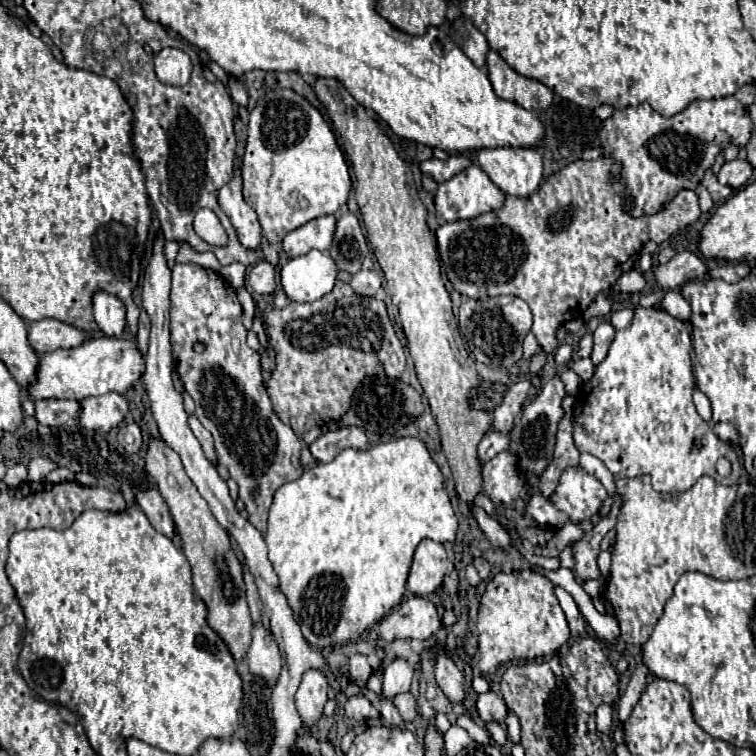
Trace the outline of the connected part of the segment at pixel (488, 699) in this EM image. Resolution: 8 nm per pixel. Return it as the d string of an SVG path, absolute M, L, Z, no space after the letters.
M487 691L487 693L479 695L479 699L477 699L477 711L479 711L479 717L485 723L487 721L499 721L503 725L505 717L507 717L507 705L505 705L503 697L493 693L493 691Z

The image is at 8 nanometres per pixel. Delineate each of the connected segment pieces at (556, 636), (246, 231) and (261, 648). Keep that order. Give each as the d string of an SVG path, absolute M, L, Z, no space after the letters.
M531 569L497 573L485 587L479 607L479 649L473 657L483 675L495 673L501 663L513 659L535 659L557 651L571 634L565 613L553 593L553 583Z
M238 171L236 179L223 185L221 189L217 189L217 201L223 209L223 213L231 219L241 245L255 251L261 243L261 227L257 221L257 213L243 199L242 189L242 175Z
M263 625L253 627L253 643L247 653L247 663L253 675L261 677L269 687L275 687L283 659L273 635Z

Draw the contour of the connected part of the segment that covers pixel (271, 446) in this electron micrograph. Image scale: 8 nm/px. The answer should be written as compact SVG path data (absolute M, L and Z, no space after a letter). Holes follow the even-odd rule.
M177 265L173 267L173 287L171 287L171 345L173 345L173 361L177 367L177 373L185 385L185 391L195 401L195 415L203 423L205 429L211 431L215 441L215 453L219 465L223 465L229 471L229 477L237 481L239 485L239 499L245 503L245 509L249 513L249 521L265 533L267 529L267 511L271 507L271 499L275 491L303 473L301 465L301 441L285 425L273 411L269 395L263 385L261 375L261 363L259 353L253 351L247 341L247 329L241 323L243 309L237 299L235 289L225 283L225 279L211 269L199 267L199 265ZM197 341L203 341L207 345L205 353L195 353L193 345ZM253 487L259 489L259 495L253 497Z

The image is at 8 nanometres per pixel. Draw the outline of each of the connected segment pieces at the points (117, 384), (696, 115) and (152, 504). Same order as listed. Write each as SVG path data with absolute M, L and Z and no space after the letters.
M93 337L73 349L55 349L53 353L43 353L37 365L37 377L27 385L25 395L33 401L37 399L85 399L91 395L105 393L125 393L133 383L137 383L145 373L145 359L137 351L135 341L117 337Z
M721 97L721 99L709 99L709 101L693 101L683 111L679 111L673 117L661 117L657 111L653 111L647 103L641 103L637 107L617 109L609 119L603 121L601 131L601 147L605 149L605 155L615 157L623 163L623 181L627 183L627 193L633 197L633 203L629 205L631 215L651 215L659 211L665 203L671 201L671 197L679 189L695 189L705 171L713 165L715 155L725 149L725 145L735 143L737 147L747 145L753 131L751 117L743 111L743 105L735 97Z
M145 489L137 495L137 505L141 507L141 511L147 515L149 523L163 535L173 537L173 517L169 513L169 507L165 505L163 497L159 495L157 489Z

